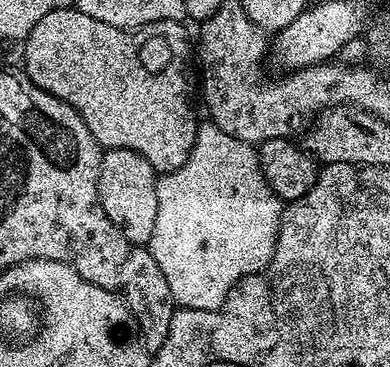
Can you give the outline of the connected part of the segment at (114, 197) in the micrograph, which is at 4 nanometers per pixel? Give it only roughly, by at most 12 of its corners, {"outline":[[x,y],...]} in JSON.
{"outline":[[138,151],[101,156],[102,211],[147,246],[158,174]]}

